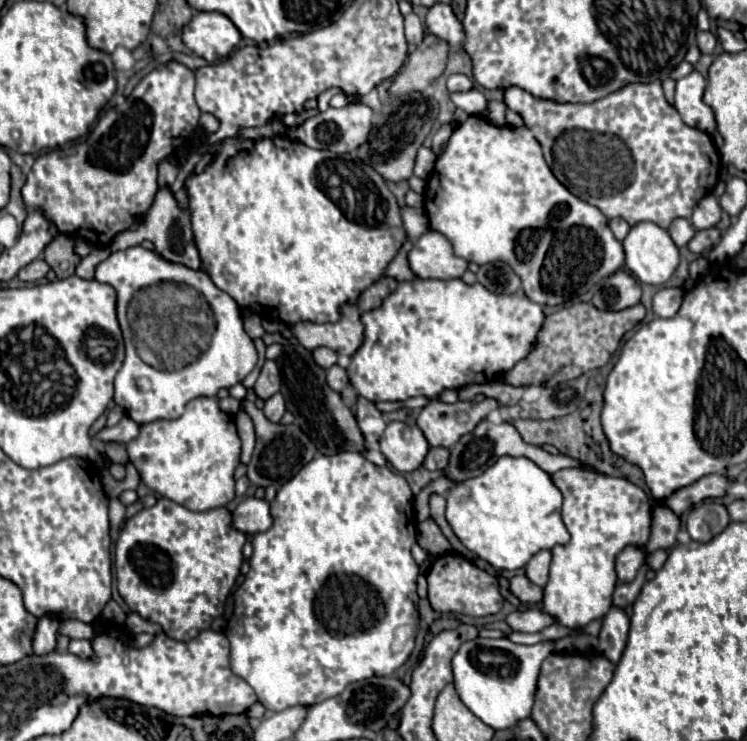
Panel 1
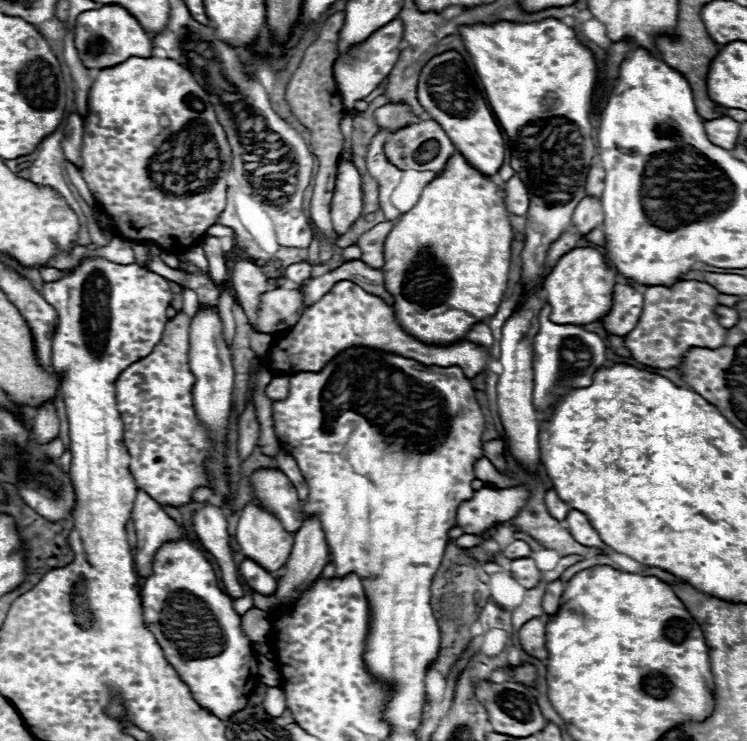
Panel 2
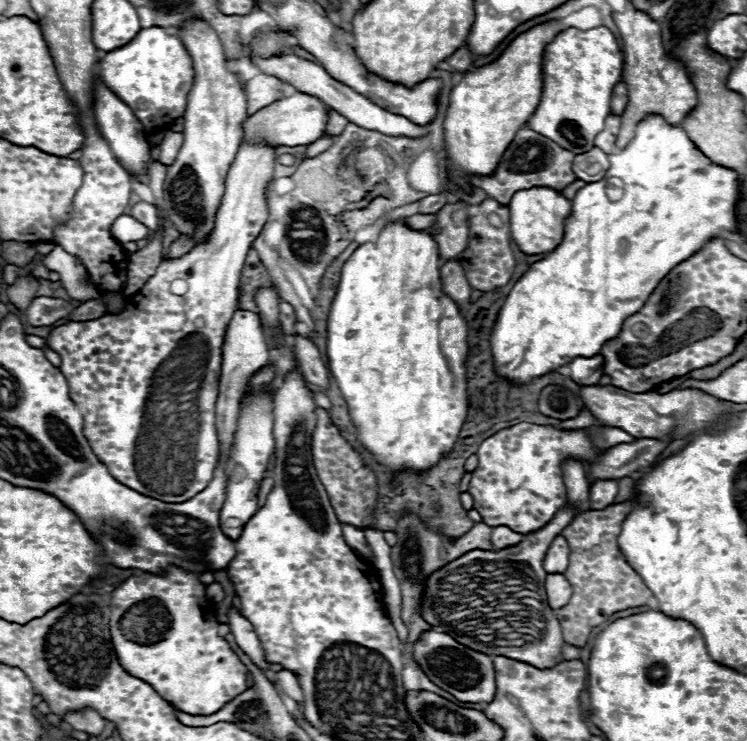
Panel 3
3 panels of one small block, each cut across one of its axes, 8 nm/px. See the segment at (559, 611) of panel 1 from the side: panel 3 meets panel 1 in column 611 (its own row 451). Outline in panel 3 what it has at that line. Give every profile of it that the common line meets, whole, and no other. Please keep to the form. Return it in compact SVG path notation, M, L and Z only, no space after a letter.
M520 422L516 426L498 430L490 438L486 438L476 456L478 456L478 466L472 472L470 488L468 492L474 498L474 510L480 512L482 522L488 526L508 526L510 530L516 530L520 534L530 534L540 528L544 528L554 514L566 506L566 488L563 482L562 464L568 458L580 460L582 464L596 464L602 454L608 450L596 450L592 444L592 438L584 428L580 430L560 430L554 426L540 426L540 424L528 424Z

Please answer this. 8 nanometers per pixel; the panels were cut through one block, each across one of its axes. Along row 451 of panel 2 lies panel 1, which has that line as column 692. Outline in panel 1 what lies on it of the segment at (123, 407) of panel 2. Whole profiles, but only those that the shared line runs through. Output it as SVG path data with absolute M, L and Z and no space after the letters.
M660 80L652 84L628 84L620 88L620 92L612 92L592 104L540 100L522 88L506 88L504 102L510 110L518 112L526 128L532 130L554 176L574 196L596 206L606 218L624 218L630 226L648 220L666 230L674 218L690 218L694 206L718 182L720 156L710 134L684 124L676 108L666 102Z

